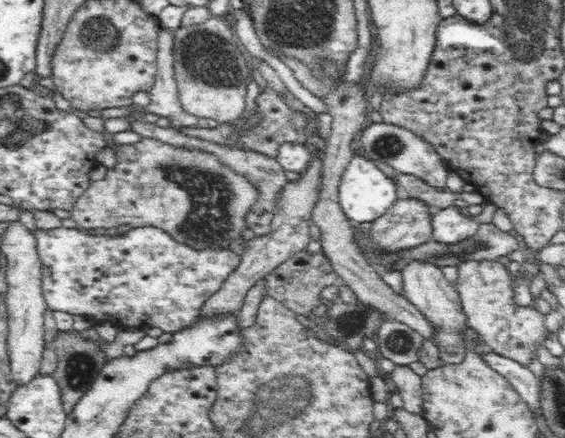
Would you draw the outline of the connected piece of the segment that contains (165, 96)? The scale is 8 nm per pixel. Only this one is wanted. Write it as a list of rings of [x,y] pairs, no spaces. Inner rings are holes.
[[[159,20],[158,54],[156,80],[149,93],[151,103],[144,109],[147,112],[167,117],[171,127],[195,127],[199,117],[186,113],[178,97],[178,85],[175,80],[175,55],[173,55],[175,30],[164,26]]]

